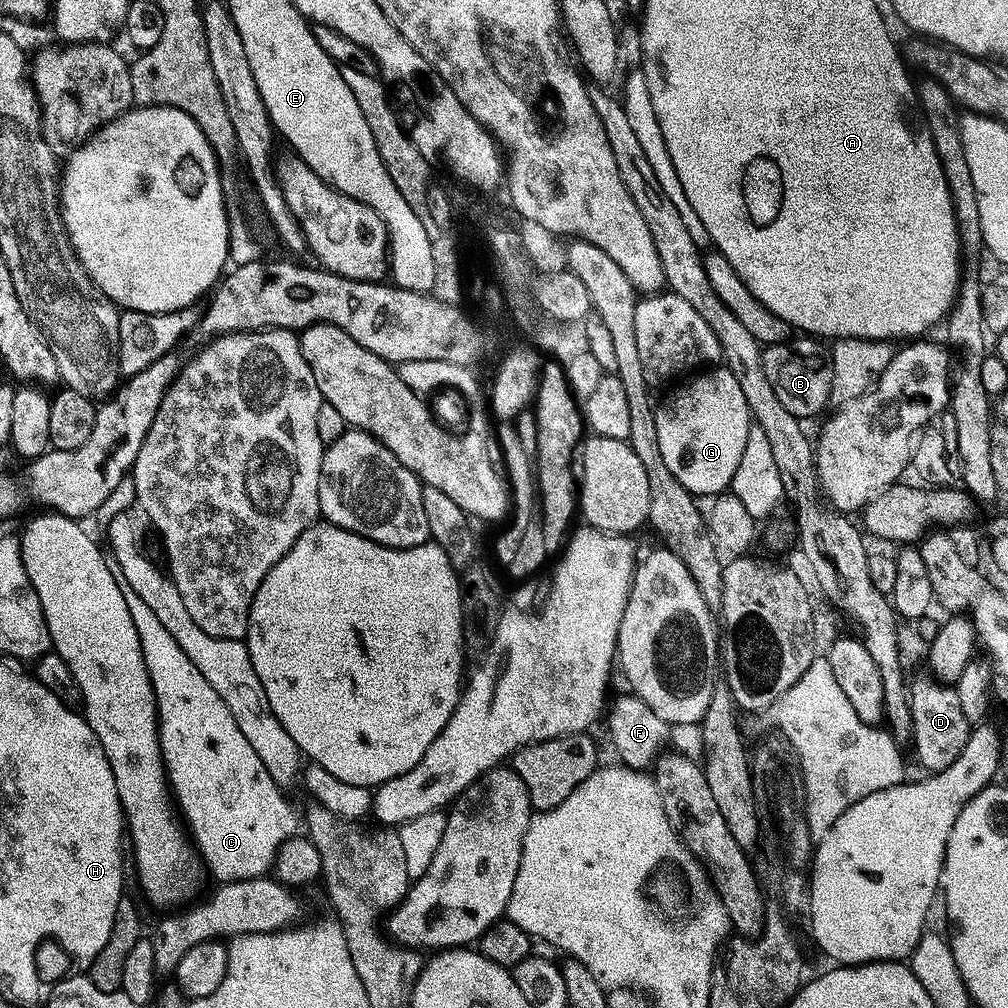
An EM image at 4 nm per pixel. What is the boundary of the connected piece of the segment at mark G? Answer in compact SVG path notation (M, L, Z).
M717 367L713 372L696 379L692 384L682 389L672 400L655 411L655 425L658 431L658 444L666 466L675 478L696 498L708 496L714 498L723 495L733 482L742 454L749 442L749 434L754 427L752 414L746 396L742 391L733 372L727 367Z

